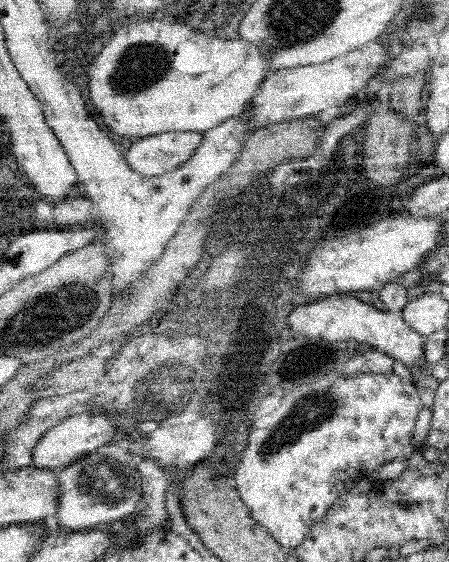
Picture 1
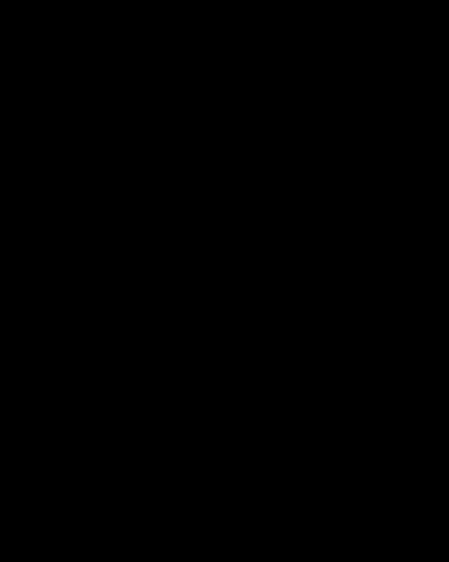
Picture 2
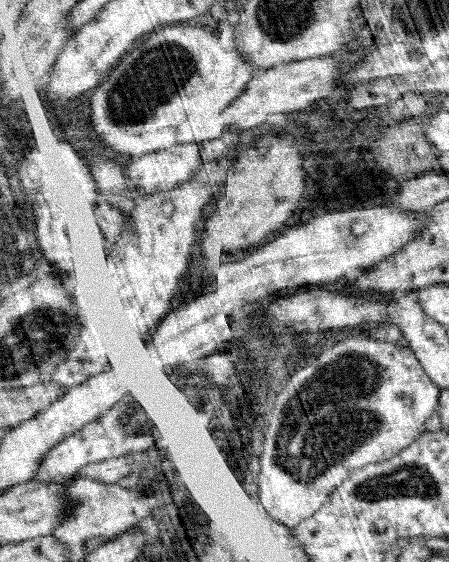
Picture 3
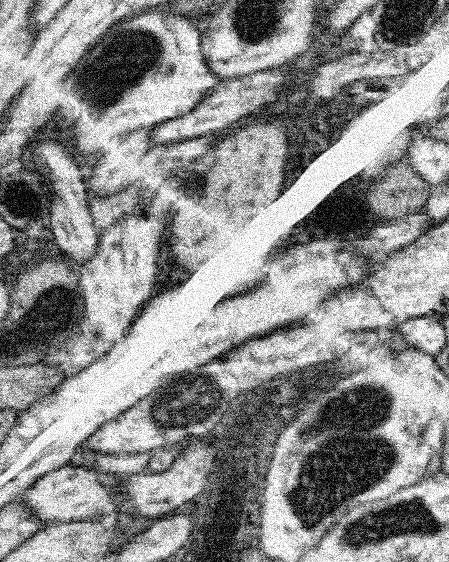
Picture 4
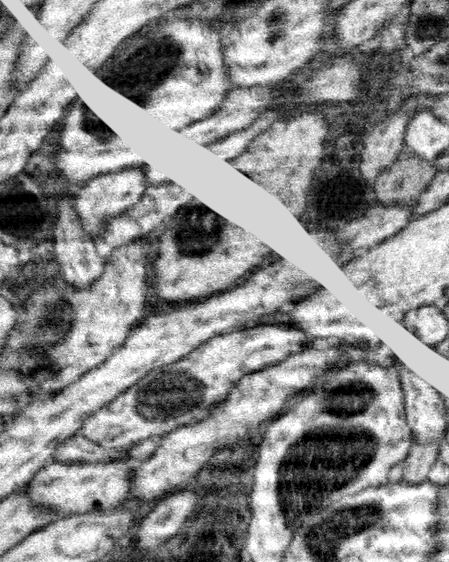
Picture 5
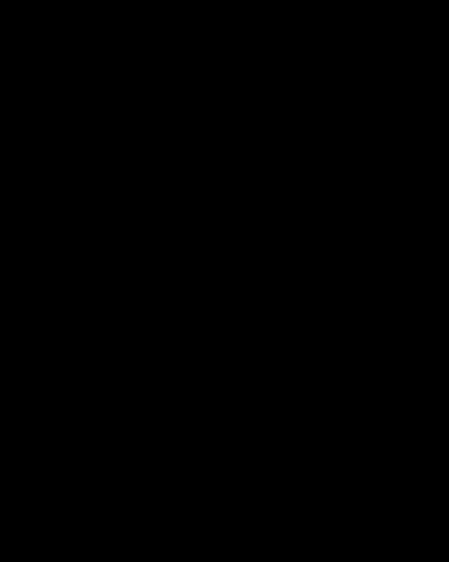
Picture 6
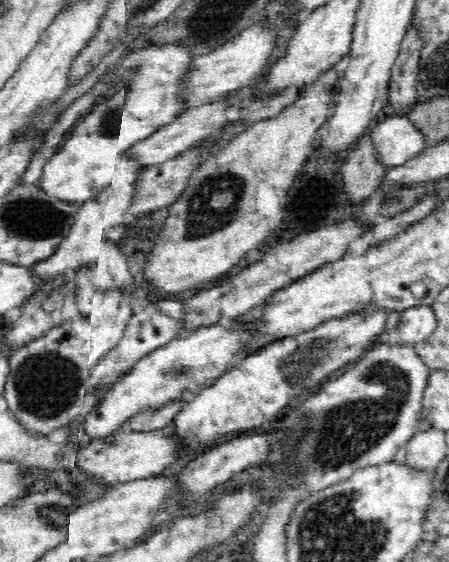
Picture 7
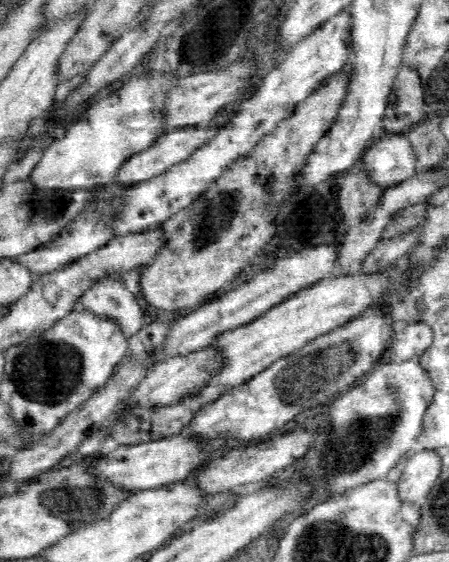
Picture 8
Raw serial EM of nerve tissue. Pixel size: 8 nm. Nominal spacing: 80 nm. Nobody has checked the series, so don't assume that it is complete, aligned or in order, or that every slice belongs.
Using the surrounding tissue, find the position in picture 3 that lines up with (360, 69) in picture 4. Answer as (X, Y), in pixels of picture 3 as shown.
(382, 68)

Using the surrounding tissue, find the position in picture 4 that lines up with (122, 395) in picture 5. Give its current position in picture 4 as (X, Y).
(140, 402)

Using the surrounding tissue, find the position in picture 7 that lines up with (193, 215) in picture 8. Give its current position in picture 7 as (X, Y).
(193, 201)

